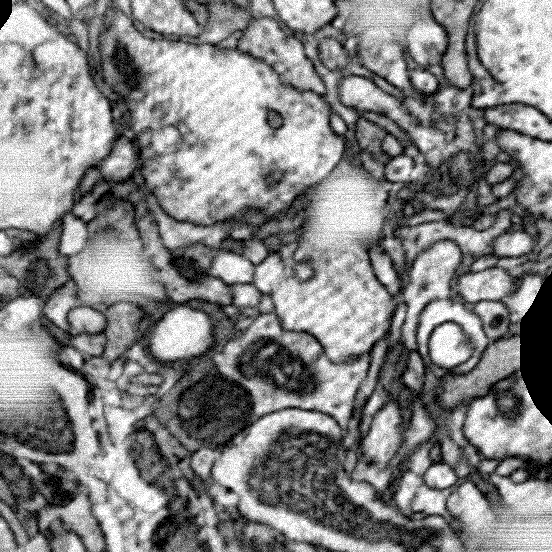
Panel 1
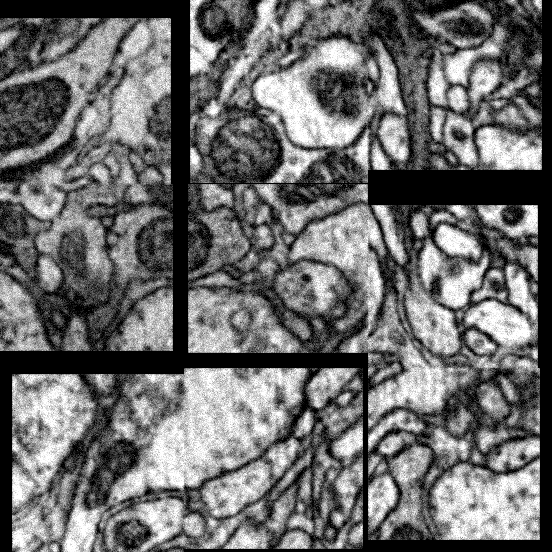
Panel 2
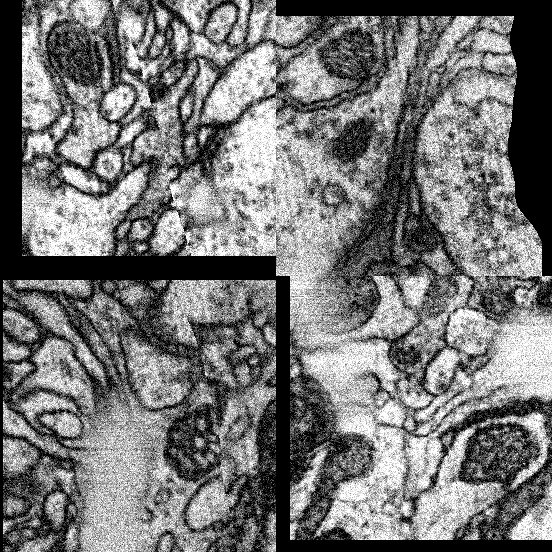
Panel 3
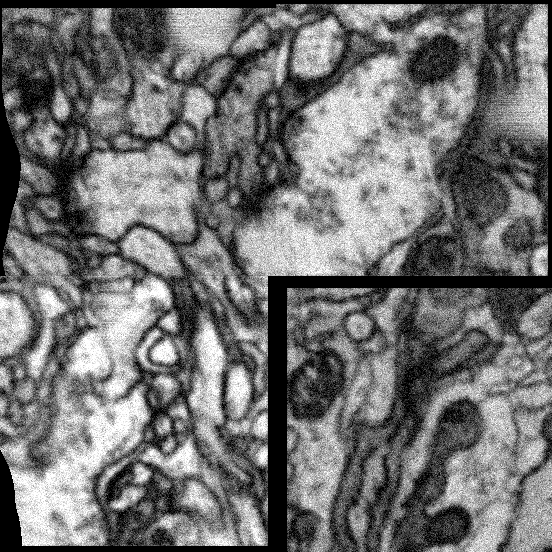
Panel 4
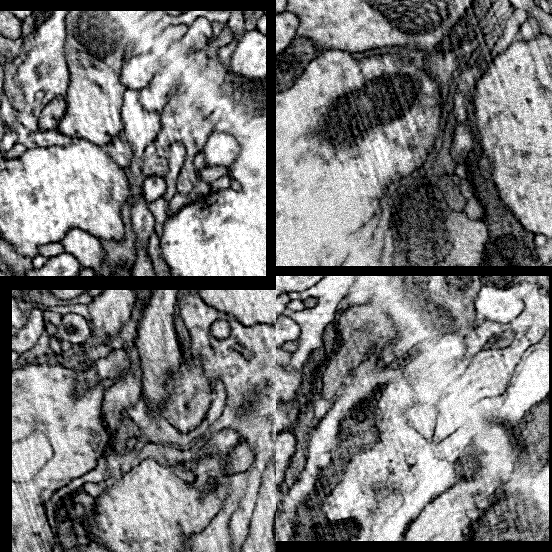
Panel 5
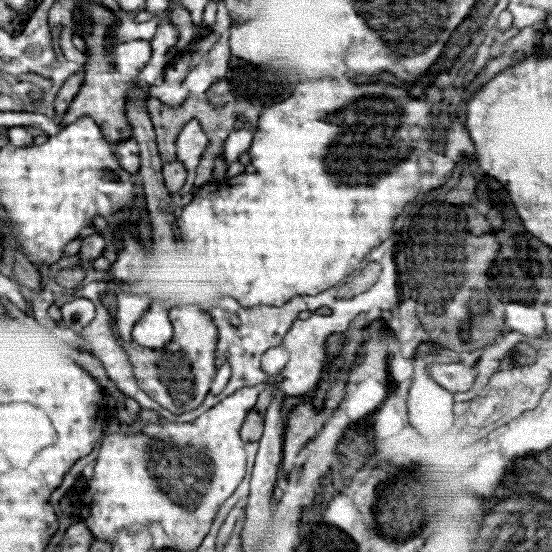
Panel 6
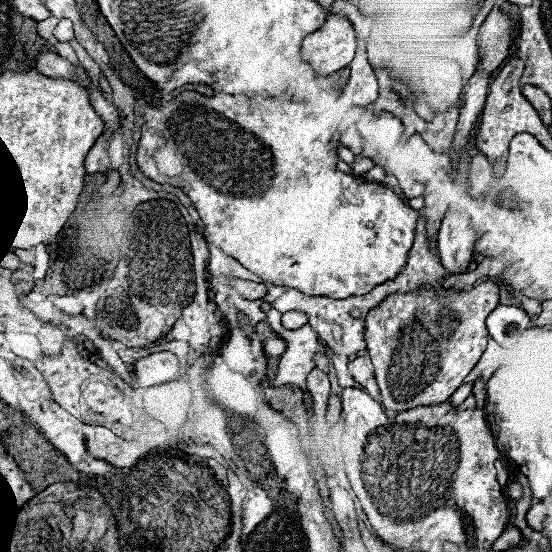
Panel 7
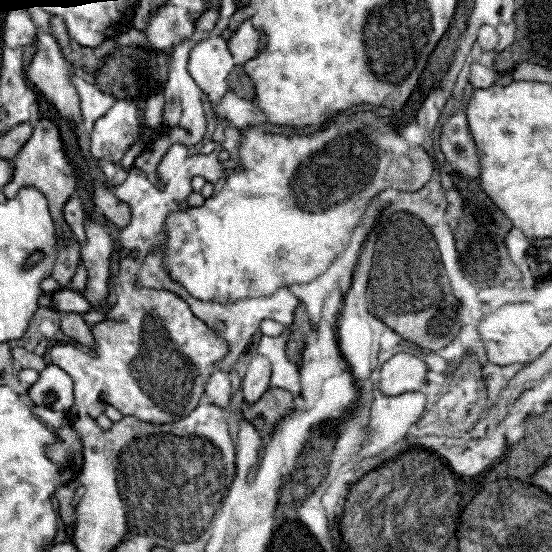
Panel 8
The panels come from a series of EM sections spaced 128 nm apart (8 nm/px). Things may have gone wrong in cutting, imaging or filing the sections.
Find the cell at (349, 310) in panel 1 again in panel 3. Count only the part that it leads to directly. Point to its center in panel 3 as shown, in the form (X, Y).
(160, 380)

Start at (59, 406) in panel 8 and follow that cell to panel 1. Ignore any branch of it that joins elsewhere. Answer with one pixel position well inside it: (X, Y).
(494, 315)

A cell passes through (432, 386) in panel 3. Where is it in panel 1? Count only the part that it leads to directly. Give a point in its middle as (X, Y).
(85, 321)

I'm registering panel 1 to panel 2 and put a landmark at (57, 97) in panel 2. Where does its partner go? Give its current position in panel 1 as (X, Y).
(66, 441)

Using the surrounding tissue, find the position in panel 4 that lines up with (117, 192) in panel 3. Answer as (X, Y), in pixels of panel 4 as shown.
(193, 157)

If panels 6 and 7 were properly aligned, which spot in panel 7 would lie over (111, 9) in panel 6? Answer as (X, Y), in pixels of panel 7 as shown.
(469, 25)

